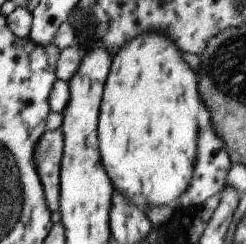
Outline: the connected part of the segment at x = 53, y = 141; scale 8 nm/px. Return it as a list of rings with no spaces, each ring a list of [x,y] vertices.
[[[61,126],[55,130],[46,130],[39,138],[35,153],[37,174],[43,186],[45,202],[49,212],[59,209],[60,204],[60,170],[63,158],[63,130]]]

